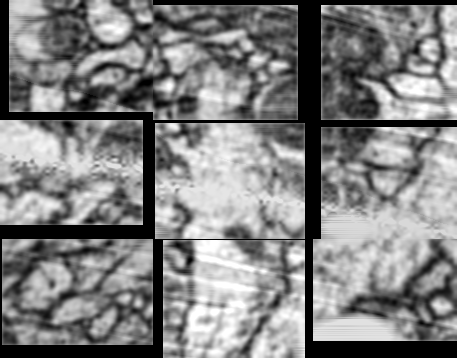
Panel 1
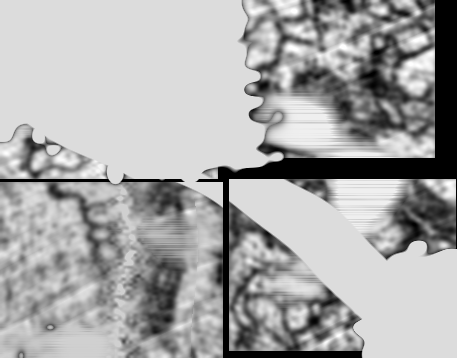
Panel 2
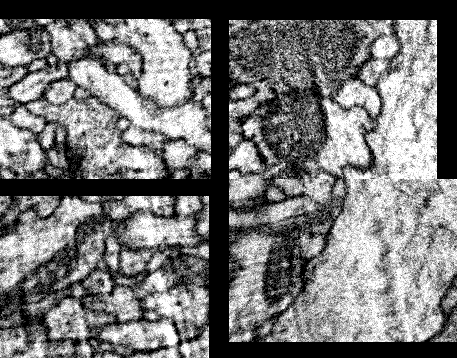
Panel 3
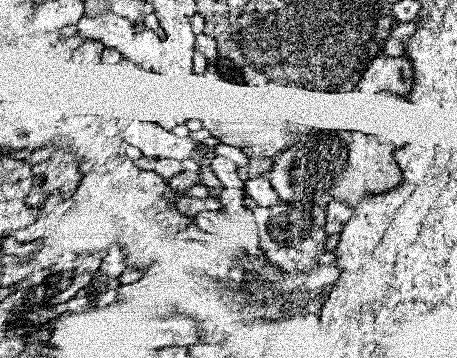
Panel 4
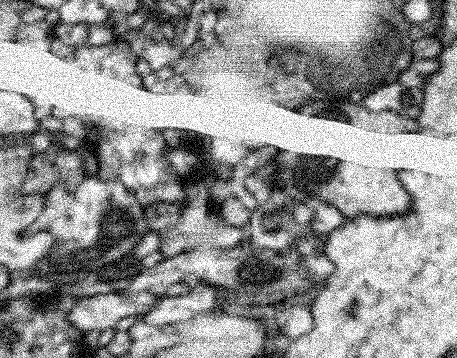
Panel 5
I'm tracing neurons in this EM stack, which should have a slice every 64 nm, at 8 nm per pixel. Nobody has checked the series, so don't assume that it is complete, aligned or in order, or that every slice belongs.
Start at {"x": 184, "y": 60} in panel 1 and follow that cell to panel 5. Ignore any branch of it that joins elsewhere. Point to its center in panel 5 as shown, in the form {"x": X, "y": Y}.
{"x": 120, "y": 8}

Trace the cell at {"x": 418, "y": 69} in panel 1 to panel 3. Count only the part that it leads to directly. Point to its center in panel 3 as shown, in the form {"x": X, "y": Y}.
{"x": 370, "y": 74}

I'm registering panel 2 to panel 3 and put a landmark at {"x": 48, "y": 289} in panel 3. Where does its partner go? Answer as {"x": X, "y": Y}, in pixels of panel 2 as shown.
{"x": 402, "y": 206}

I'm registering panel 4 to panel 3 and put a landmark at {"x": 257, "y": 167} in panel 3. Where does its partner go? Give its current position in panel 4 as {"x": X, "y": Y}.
{"x": 271, "y": 204}

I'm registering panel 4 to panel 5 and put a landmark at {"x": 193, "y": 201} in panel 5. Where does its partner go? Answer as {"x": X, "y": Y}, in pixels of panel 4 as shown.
{"x": 184, "y": 232}

